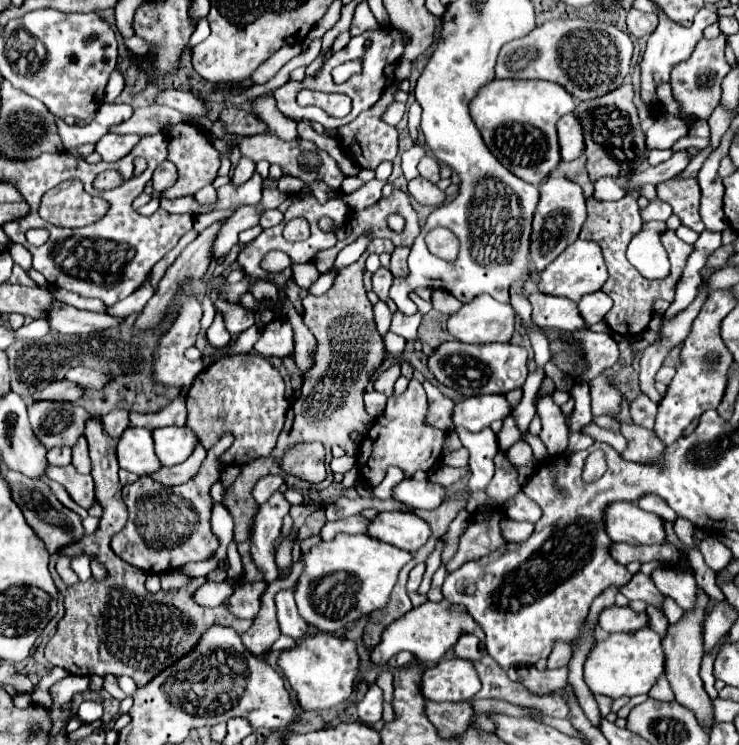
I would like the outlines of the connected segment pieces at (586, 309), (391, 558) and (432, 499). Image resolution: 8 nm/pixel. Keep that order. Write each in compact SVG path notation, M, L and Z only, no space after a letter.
M595 292L595 294L587 294L581 298L579 302L579 312L583 314L583 318L587 320L587 324L597 324L605 318L605 314L611 310L613 300L603 294L603 292Z
M337 534L331 542L319 542L307 554L303 552L301 560L305 562L305 572L295 584L299 616L317 630L337 632L345 624L387 604L399 570L411 560L411 554L391 544L369 540L365 534Z
M407 478L393 488L393 498L413 510L415 508L435 510L443 502L445 490L439 484L433 484L429 480L417 482L413 478Z

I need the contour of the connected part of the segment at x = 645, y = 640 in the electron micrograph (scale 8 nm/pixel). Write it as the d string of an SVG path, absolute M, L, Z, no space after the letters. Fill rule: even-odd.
M641 628L637 632L613 632L595 640L595 646L585 660L585 682L593 694L631 698L637 694L647 694L657 678L663 676L663 666L665 656L657 632L651 628Z

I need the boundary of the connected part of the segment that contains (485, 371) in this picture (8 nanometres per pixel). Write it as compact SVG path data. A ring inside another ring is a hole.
M459 340L443 342L427 360L429 372L435 380L447 388L459 390L461 396L481 394L505 394L513 388L521 388L527 378L527 350L507 342L493 344L463 344Z

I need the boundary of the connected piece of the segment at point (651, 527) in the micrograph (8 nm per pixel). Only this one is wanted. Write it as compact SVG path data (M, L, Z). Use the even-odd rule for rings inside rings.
M613 502L603 512L605 532L613 542L629 544L663 544L663 520L651 512L643 512L631 502Z

